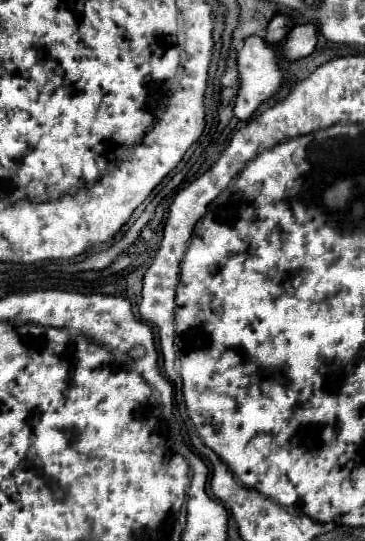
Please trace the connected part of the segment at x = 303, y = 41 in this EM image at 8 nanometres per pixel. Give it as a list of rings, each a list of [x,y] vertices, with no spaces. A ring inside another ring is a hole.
[[[313,23],[295,25],[283,41],[281,55],[289,61],[297,61],[311,55],[315,45],[317,45],[317,27]]]

